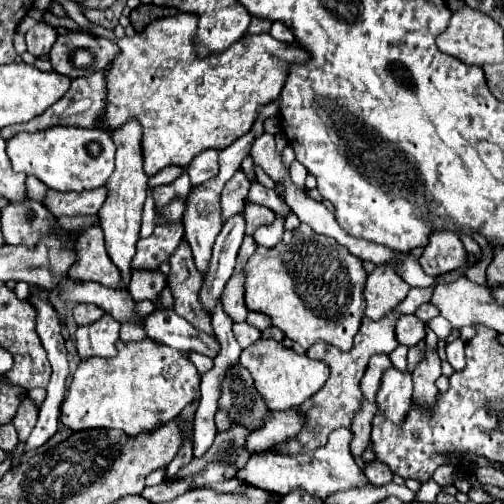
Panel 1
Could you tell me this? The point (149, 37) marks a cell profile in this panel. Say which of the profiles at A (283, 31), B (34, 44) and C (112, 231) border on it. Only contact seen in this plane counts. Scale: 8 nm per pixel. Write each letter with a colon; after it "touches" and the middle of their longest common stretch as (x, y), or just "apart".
A: touches (280, 39)
B: touches (48, 23)
C: touches (141, 140)

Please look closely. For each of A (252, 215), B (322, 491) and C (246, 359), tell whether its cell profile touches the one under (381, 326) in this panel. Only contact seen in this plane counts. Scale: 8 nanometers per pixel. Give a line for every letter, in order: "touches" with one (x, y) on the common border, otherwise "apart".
A: apart
B: touches (314, 449)
C: touches (325, 380)

